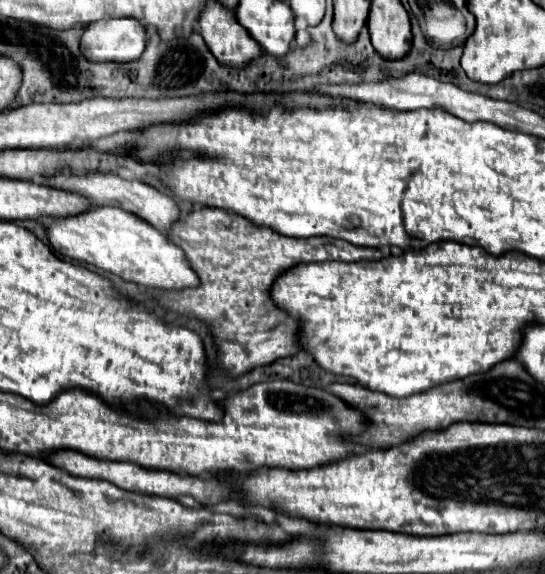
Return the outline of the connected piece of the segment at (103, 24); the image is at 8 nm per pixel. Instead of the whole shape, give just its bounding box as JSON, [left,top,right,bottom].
[80,18,146,62]

